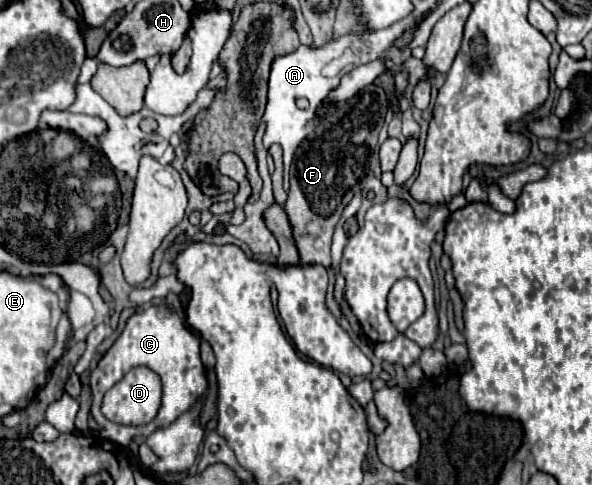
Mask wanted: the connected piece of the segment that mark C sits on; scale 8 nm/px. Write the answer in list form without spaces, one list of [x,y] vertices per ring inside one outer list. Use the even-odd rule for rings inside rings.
[[[152,305],[144,311],[136,311],[128,321],[120,337],[112,343],[112,347],[104,353],[104,357],[98,361],[96,369],[90,373],[90,389],[92,389],[92,417],[100,427],[100,437],[114,441],[118,445],[130,445],[130,441],[136,435],[148,437],[156,429],[172,425],[182,413],[190,411],[200,397],[206,395],[208,383],[206,383],[206,373],[204,365],[200,361],[200,339],[186,327],[184,319],[170,307],[158,307]],[[136,365],[146,365],[152,371],[156,371],[162,379],[162,407],[154,421],[140,425],[140,427],[126,427],[126,425],[116,425],[108,421],[100,413],[100,401],[114,383],[122,379],[122,375],[128,373],[128,369]]]

